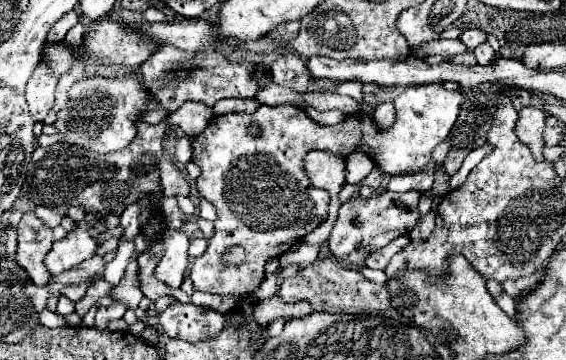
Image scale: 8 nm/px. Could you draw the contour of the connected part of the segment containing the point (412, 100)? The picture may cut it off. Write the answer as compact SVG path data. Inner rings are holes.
M444 81L420 85L420 87L408 87L402 91L394 105L396 105L396 123L380 131L374 125L374 119L356 113L346 117L338 125L318 125L308 119L304 109L292 107L292 105L278 105L278 107L268 107L260 105L260 109L252 115L248 113L228 113L214 117L208 127L192 139L192 161L202 169L202 175L196 181L198 193L210 201L216 207L218 219L216 219L216 235L210 239L208 251L194 261L194 267L190 271L190 277L194 281L196 291L206 291L206 293L218 293L218 295L248 295L254 293L254 289L262 283L264 279L264 265L270 257L278 257L286 253L294 243L298 243L302 237L312 233L322 221L328 217L328 205L330 205L330 193L326 189L318 189L310 183L310 179L304 173L304 155L314 149L326 149L332 153L346 153L350 155L352 151L364 151L368 153L374 163L380 167L382 173L390 175L406 175L406 173L416 173L432 165L432 149L442 143L450 129L454 127L454 121L460 113L460 105L464 103L464 97L460 91L450 91L444 87ZM250 123L260 125L262 135L252 139L246 129ZM230 247L242 247L246 251L246 257L240 265L226 265L224 263L224 253Z

